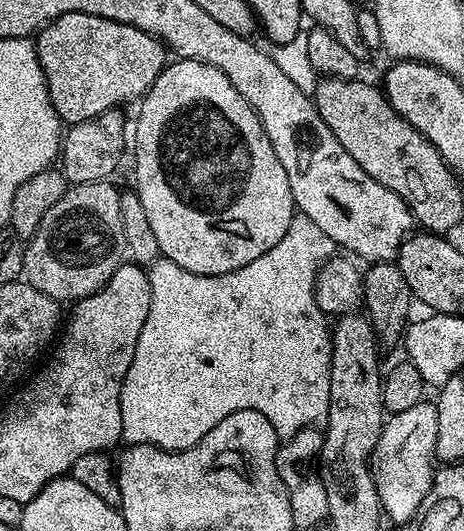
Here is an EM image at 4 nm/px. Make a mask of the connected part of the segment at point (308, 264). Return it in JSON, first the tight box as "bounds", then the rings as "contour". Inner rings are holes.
{"bounds":[122,215,337,449],"contour":[[[296,215],[286,235],[266,255],[258,255],[254,263],[229,273],[194,275],[173,261],[154,262],[147,270],[152,288],[150,315],[142,323],[142,335],[138,335],[138,347],[122,383],[123,440],[128,445],[189,449],[226,415],[247,409],[266,415],[280,439],[294,436],[299,429],[319,426],[330,407],[332,335],[329,318],[316,302],[316,272],[337,249],[318,223]]]}

